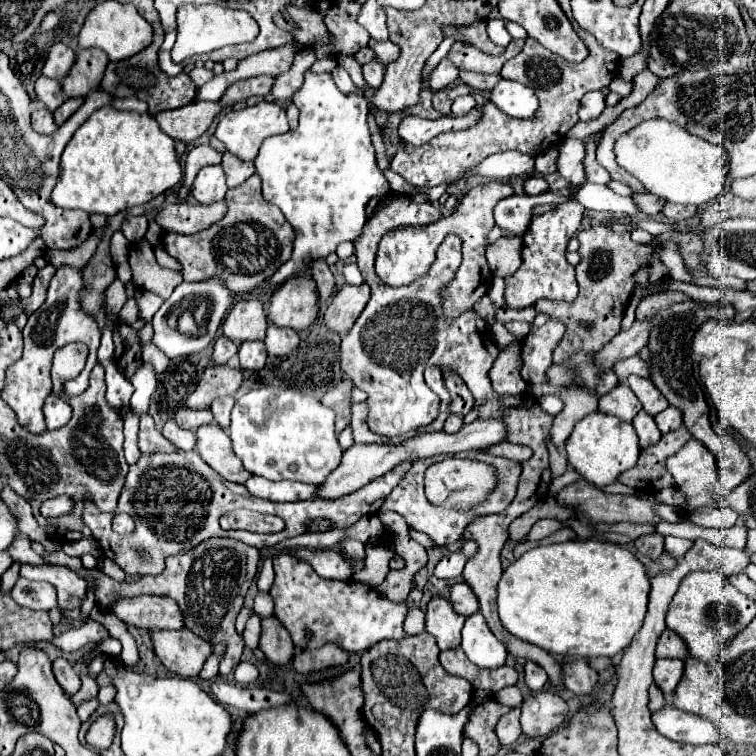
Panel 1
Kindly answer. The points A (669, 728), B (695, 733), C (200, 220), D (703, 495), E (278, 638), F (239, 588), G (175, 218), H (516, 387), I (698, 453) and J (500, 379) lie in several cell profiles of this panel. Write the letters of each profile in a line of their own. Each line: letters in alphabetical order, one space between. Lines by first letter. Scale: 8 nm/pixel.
A B
C G
D I
E
F
H J

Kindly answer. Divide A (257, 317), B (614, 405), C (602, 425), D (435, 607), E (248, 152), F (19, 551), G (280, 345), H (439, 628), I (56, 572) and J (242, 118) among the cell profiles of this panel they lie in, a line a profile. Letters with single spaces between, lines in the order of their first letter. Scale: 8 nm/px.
A
B
C
D H
E J
F
G
I

